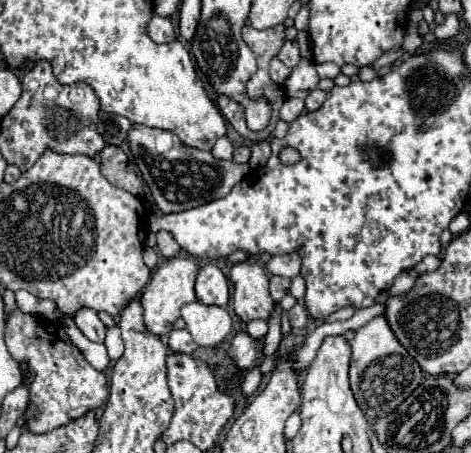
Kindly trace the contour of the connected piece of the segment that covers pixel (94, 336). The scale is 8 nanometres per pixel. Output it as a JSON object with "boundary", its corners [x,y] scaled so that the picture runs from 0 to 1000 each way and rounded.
{"boundary":[[[170,682],[161,691],[161,717],[170,722],[170,731],[191,748],[191,753],[204,753],[204,757],[221,757],[221,735],[225,735],[225,722],[221,713],[208,704],[204,687],[195,682]]]}

